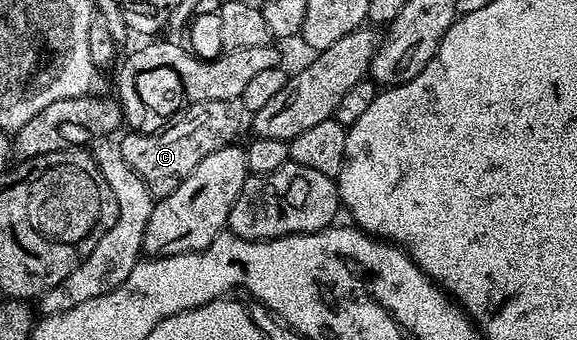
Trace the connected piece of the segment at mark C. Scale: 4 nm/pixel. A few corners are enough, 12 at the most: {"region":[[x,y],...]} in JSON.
{"region":[[240,99],[198,101],[158,133],[126,132],[123,159],[154,198],[238,140]]}

